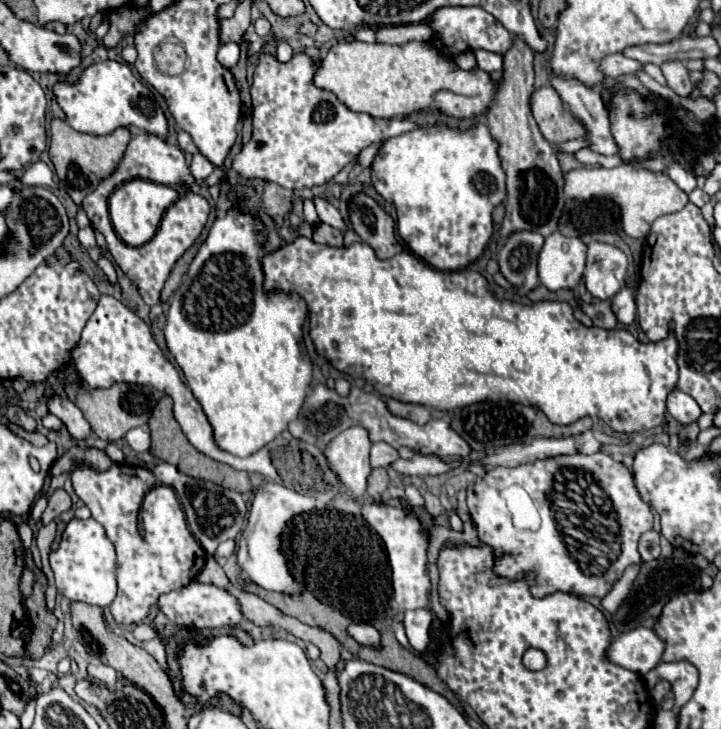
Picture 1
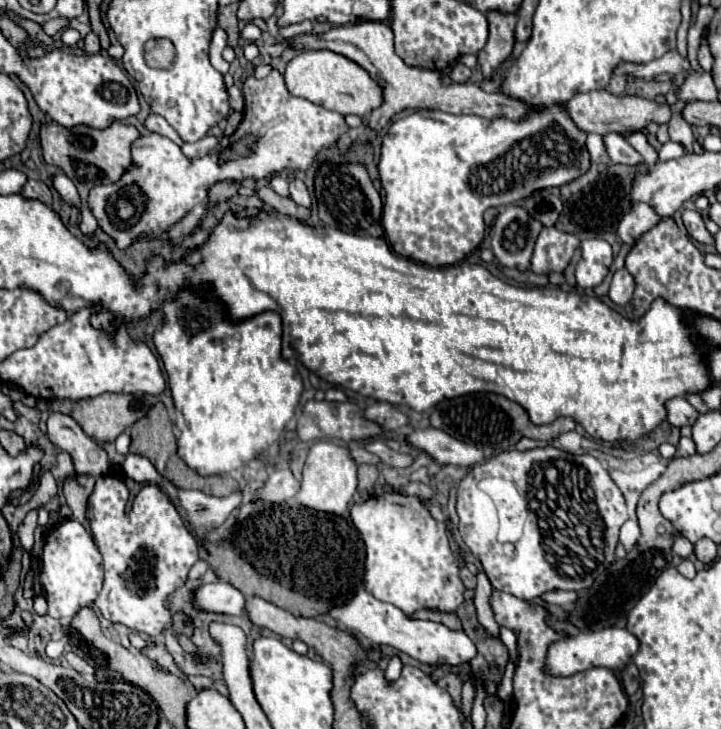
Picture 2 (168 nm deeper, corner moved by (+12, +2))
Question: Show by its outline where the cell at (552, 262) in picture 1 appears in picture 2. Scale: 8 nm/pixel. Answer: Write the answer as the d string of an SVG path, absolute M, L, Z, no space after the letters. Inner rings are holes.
M542 228L534 246L530 270L534 274L564 272L576 248L580 248L580 240L574 234L566 234L556 228Z

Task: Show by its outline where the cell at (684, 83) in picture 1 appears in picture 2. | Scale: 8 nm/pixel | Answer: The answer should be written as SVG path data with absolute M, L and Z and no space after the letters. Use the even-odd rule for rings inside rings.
M676 100L674 104L670 104L672 118L670 118L668 126L670 126L670 140L684 144L684 146L686 146L686 150L690 152L690 150L692 150L694 134L692 134L692 128L688 126L688 122L684 122L684 116L682 116L684 106L686 106L686 102L684 102L684 100Z

